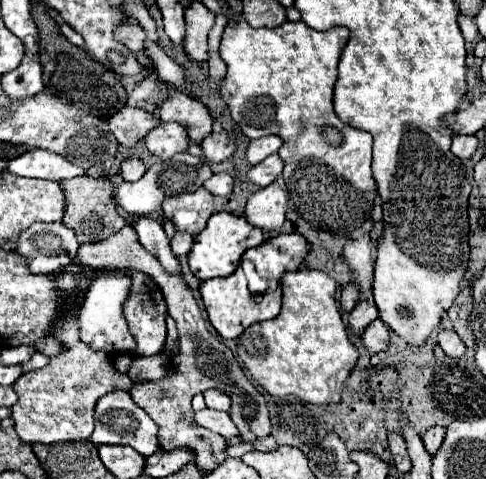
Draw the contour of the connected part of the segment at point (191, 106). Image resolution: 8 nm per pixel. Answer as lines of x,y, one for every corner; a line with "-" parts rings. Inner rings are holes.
175,87
167,89
167,99
159,107
159,119
183,125
189,133
189,139
195,143
201,143
201,139
211,133
213,125
209,109
199,99

